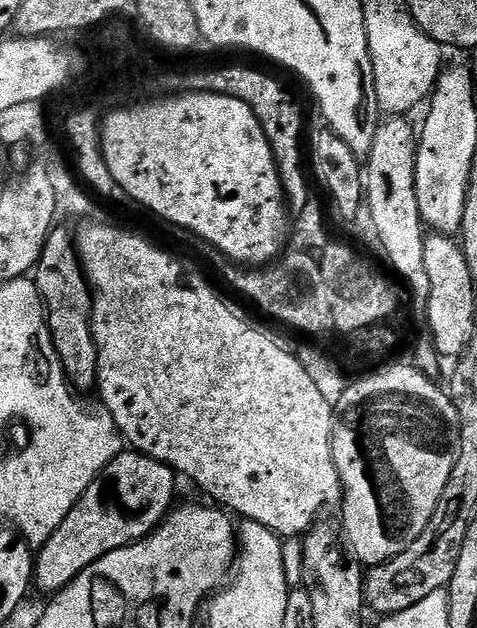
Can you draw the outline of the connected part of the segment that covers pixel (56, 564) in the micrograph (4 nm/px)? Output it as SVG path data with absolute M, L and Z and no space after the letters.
M124 452L117 455L96 476L93 484L89 484L89 488L83 493L83 498L77 506L72 508L69 516L61 520L61 528L57 528L53 536L49 536L45 545L38 547L37 557L34 559L34 585L36 587L39 585L47 596L54 596L60 590L64 590L85 567L101 560L101 556L122 546L129 546L132 542L138 542L141 538L146 538L172 513L173 503L176 501L174 500L175 481L177 481L175 471L163 462L153 460L138 452Z

